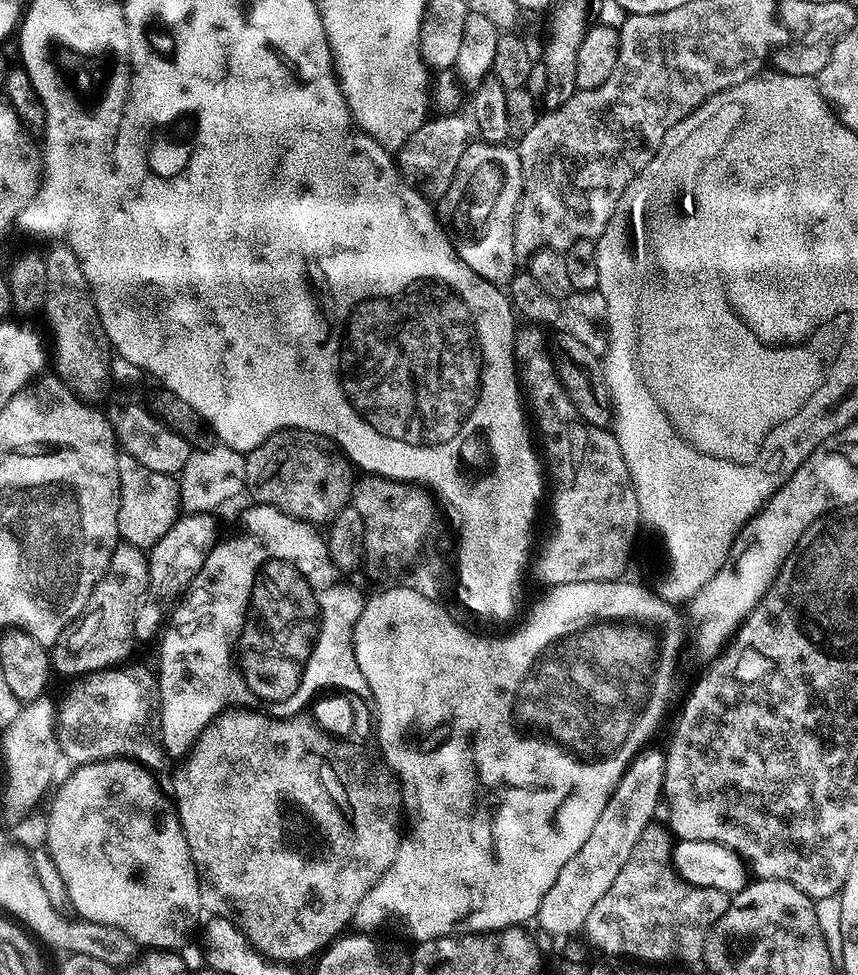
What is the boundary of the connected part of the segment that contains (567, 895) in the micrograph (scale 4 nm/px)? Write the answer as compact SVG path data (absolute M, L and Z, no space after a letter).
M644 748L633 760L627 761L615 788L608 795L608 801L604 803L604 809L594 822L594 828L590 830L590 836L582 842L578 854L562 866L558 878L554 878L554 886L546 890L546 898L542 898L542 906L534 917L542 931L559 938L572 938L583 929L590 910L594 910L598 898L610 890L610 882L618 878L618 870L626 866L634 846L653 823L655 816L652 815L655 812L657 815L663 784L664 752L661 749Z

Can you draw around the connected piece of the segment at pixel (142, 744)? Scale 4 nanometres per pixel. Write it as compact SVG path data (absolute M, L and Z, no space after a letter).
M115 666L93 673L64 708L58 712L58 734L63 740L63 749L73 765L97 764L103 760L133 760L149 770L157 770L166 761L164 743L160 741L158 719L158 680L148 668L126 668Z

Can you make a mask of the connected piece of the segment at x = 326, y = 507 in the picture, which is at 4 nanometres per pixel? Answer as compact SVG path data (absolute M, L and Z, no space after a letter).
M281 428L244 460L246 492L257 504L268 504L313 526L327 525L350 504L354 476L348 473L349 461L318 432Z

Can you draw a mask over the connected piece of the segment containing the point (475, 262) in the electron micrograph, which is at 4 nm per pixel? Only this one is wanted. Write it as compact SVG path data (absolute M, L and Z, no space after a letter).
M469 142L458 158L450 190L442 194L434 215L452 240L454 250L474 274L497 286L509 283L518 272L514 254L514 218L522 194L522 162L515 147Z

